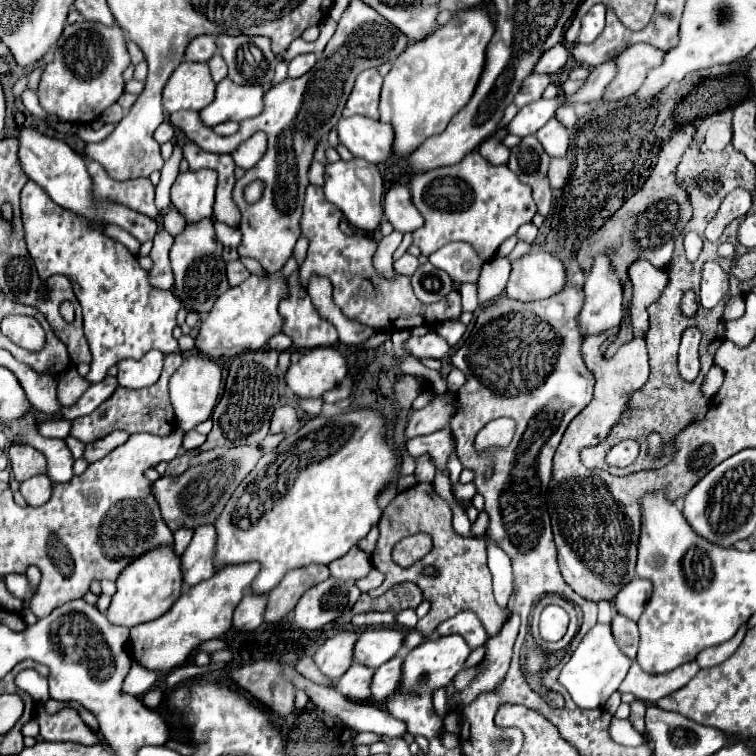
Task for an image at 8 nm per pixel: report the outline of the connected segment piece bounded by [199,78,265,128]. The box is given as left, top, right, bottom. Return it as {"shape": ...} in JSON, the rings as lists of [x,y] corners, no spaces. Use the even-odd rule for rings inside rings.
{"shape":[[[229,78],[217,84],[215,100],[199,112],[201,122],[209,128],[233,120],[241,122],[253,118],[263,110],[263,88],[261,86],[237,86]]]}

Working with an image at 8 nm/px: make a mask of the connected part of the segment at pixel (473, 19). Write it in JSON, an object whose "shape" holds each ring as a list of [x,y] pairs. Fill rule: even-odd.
{"shape":[[[465,10],[453,14],[445,26],[401,52],[385,76],[379,102],[379,122],[391,124],[395,132],[393,156],[407,158],[413,154],[429,136],[441,134],[449,120],[469,102],[481,76],[485,46],[491,36],[493,22],[487,12]]]}

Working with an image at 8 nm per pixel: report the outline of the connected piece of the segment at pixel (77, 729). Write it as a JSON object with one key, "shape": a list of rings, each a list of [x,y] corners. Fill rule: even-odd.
{"shape":[[[41,706],[35,708],[35,716],[41,728],[43,740],[63,740],[63,742],[75,742],[75,744],[103,744],[103,738],[93,732],[79,716],[75,708],[61,708],[55,714],[47,714]]]}

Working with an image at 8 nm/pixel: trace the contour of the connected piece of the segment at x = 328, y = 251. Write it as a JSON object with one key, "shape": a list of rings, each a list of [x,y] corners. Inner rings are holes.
{"shape":[[[307,186],[305,204],[303,204],[303,218],[301,218],[301,230],[303,236],[309,238],[309,250],[307,258],[299,266],[299,282],[303,288],[309,286],[311,276],[325,276],[333,284],[333,302],[339,306],[339,310],[349,318],[357,320],[369,328],[375,328],[377,332],[391,332],[397,324],[397,330],[411,330],[417,326],[433,326],[457,320],[461,310],[461,296],[459,292],[451,292],[445,300],[437,304],[421,304],[417,300],[411,278],[393,274],[393,278],[385,278],[381,272],[373,268],[373,256],[377,252],[377,242],[365,234],[343,234],[339,230],[341,210],[335,204],[329,204],[323,196],[321,186]]]}

